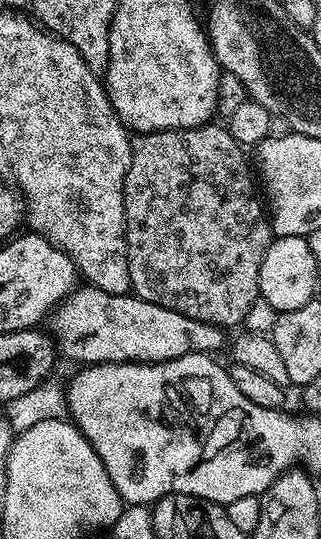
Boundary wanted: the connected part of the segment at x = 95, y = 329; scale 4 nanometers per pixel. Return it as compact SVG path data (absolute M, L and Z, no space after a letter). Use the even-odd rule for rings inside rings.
M91 284L81 285L67 294L57 304L50 315L52 322L51 337L61 355L64 354L76 364L99 364L102 362L165 362L181 358L187 354L211 355L224 342L225 331L208 322L199 322L190 316L182 316L182 312L174 312L170 308L162 308L158 304L150 304L146 300L127 294L111 294L99 290Z

